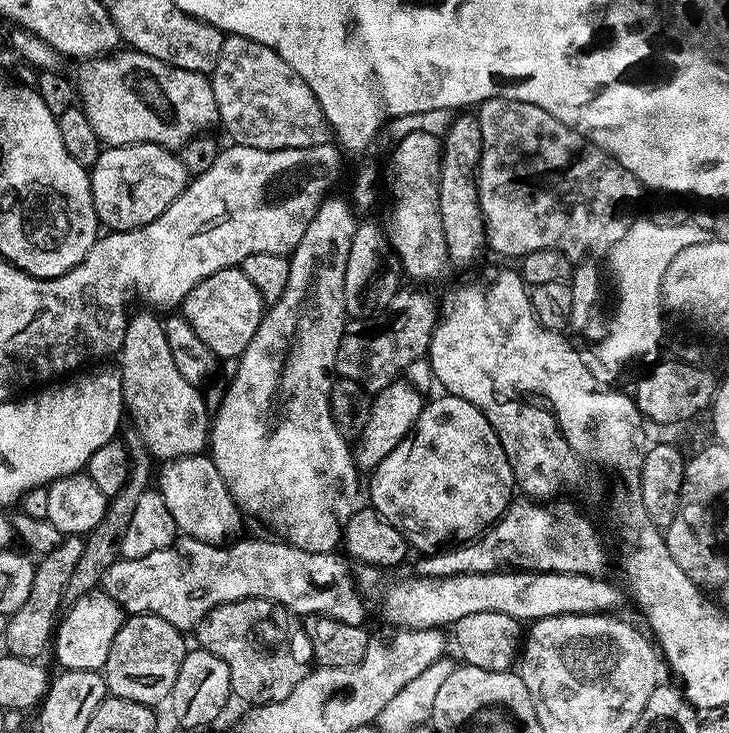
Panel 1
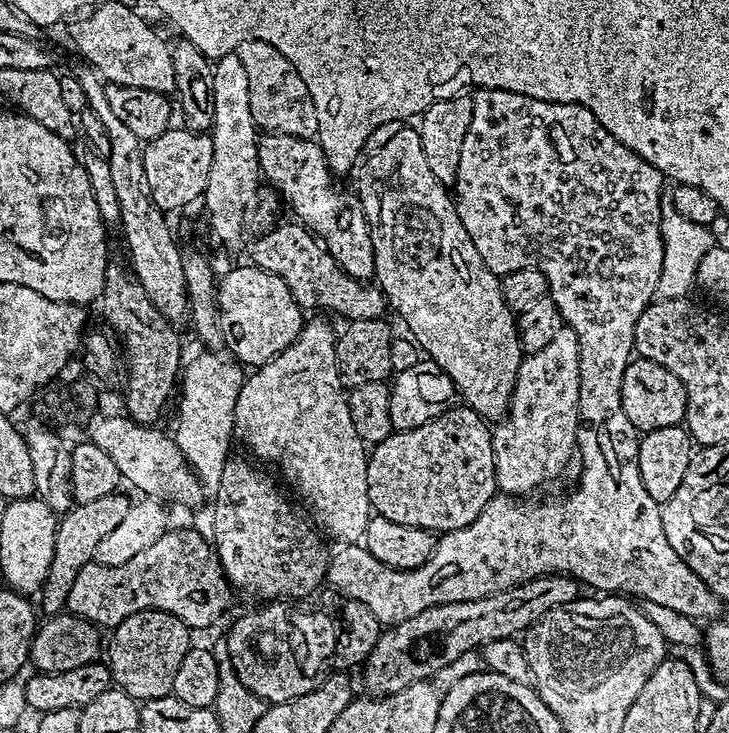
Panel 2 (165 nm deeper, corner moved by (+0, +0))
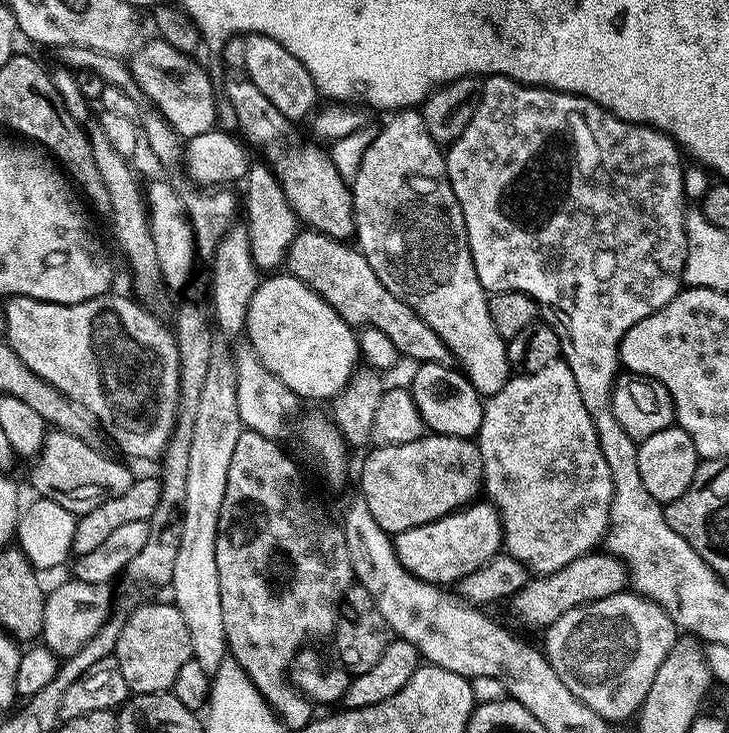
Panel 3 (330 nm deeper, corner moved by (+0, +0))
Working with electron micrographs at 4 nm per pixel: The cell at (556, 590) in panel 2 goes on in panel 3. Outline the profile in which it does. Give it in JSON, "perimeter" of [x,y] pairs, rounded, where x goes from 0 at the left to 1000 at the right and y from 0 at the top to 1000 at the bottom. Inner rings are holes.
{"perimeter":[[[813,750],[801,759],[787,761],[771,778],[749,780],[726,790],[701,814],[700,825],[708,834],[708,840],[719,851],[730,857],[750,858],[753,851],[760,850],[776,832],[787,832],[800,824],[808,824],[826,816],[837,816],[842,810],[857,806],[863,801],[861,775],[855,764],[840,757],[833,750]]]}

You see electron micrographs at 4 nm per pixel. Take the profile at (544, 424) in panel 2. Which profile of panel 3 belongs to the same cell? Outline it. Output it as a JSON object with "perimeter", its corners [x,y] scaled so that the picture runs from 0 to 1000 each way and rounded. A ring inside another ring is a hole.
{"perimeter":[[[774,490],[760,491],[746,499],[743,505],[735,505],[731,509],[716,508],[704,512],[694,521],[694,527],[689,527],[689,532],[683,532],[683,538],[668,542],[664,546],[664,563],[661,565],[661,581],[656,591],[656,604],[664,637],[661,666],[667,677],[669,671],[668,681],[679,688],[686,698],[686,711],[691,715],[690,746],[694,749],[695,757],[713,765],[726,782],[745,783],[771,778],[771,772],[787,767],[787,761],[801,759],[824,746],[829,727],[834,724],[842,658],[837,647],[837,636],[831,633],[831,619],[826,619],[823,593],[819,592],[815,576],[798,548],[798,538],[793,538],[793,521],[787,521],[787,505],[782,505],[782,499]]]}

